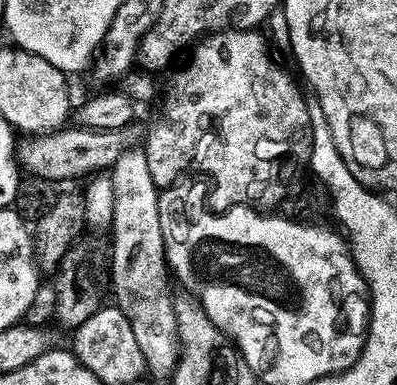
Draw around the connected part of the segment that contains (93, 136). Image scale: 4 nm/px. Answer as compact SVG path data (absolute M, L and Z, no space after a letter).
M71 128L20 136L17 141L17 161L22 172L32 178L40 177L52 183L99 175L110 170L111 165L117 161L117 155L121 155L121 151L129 145L126 137L128 134L122 129Z

